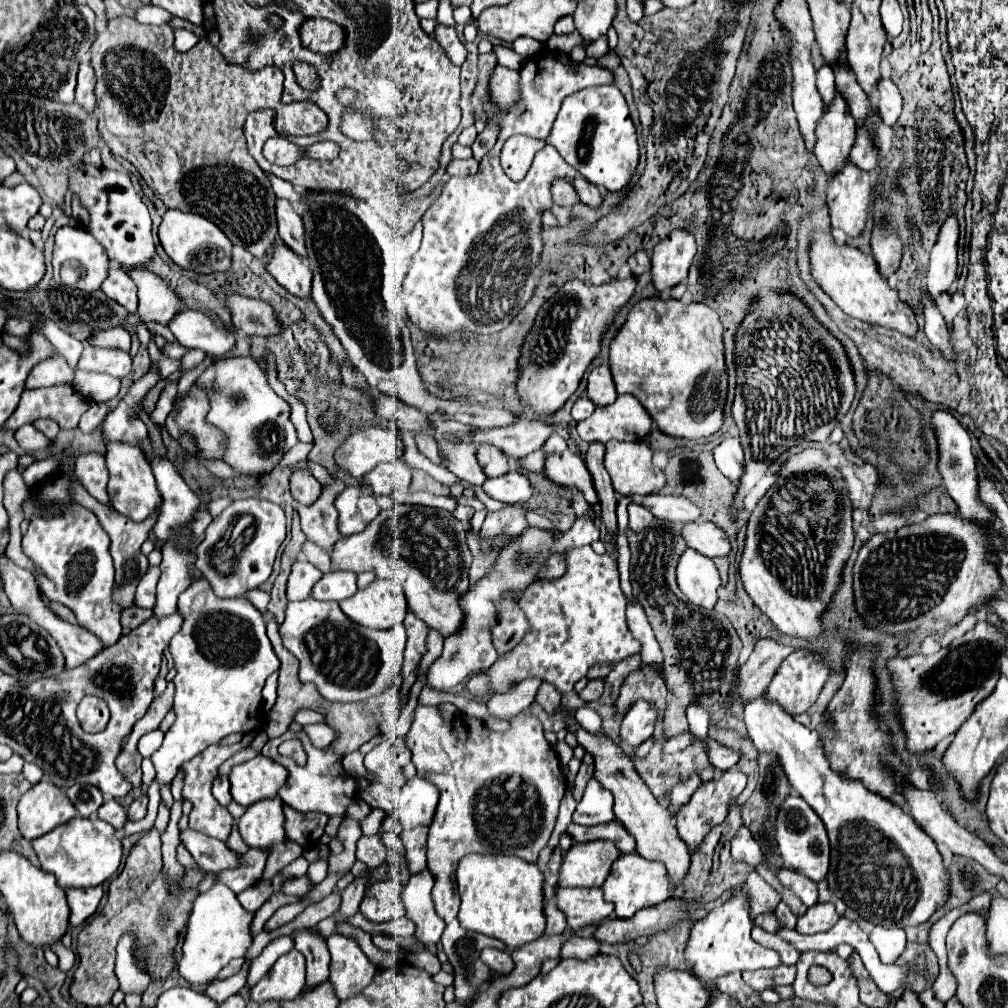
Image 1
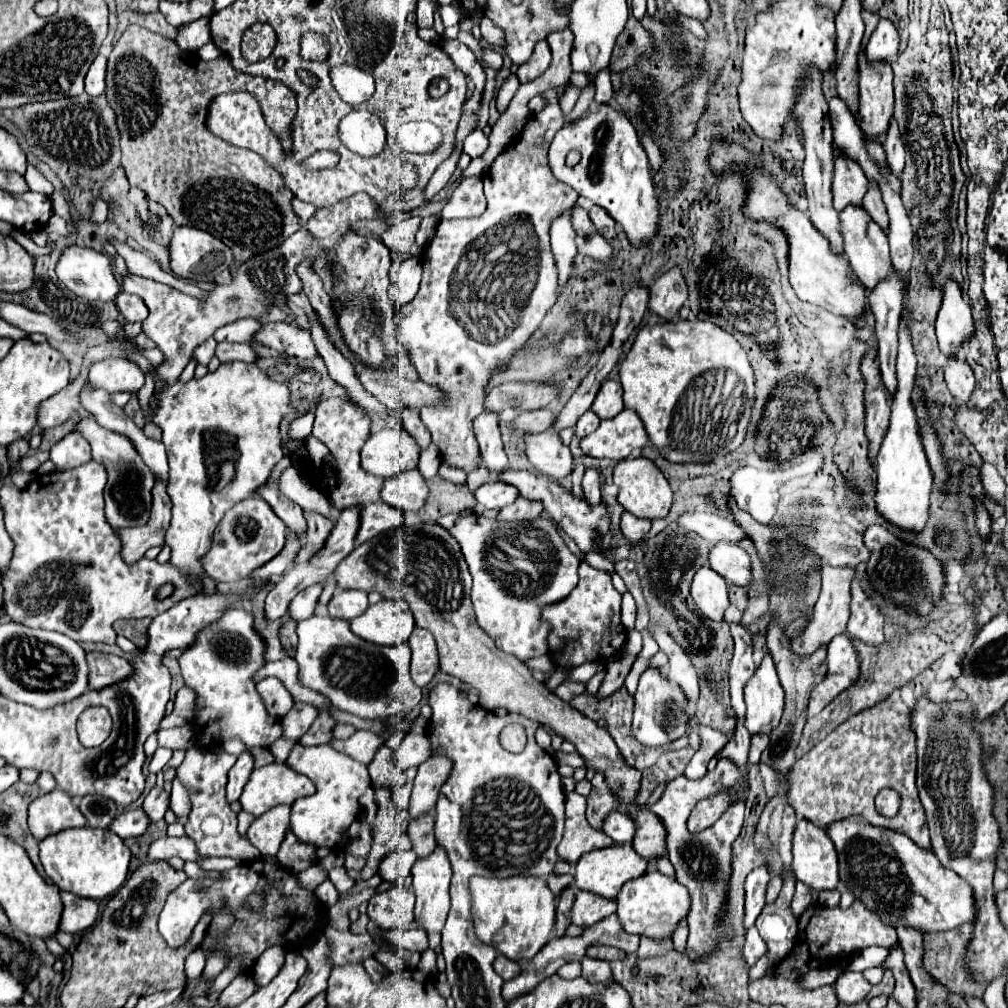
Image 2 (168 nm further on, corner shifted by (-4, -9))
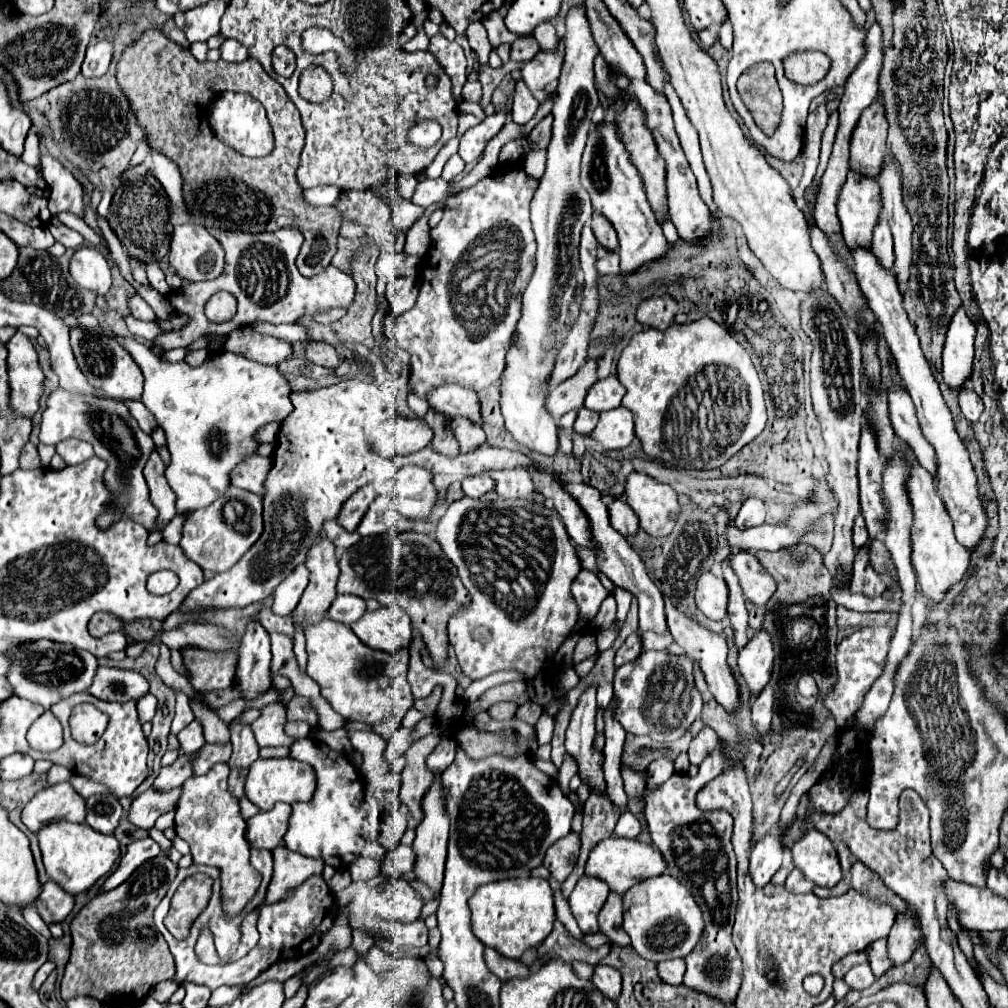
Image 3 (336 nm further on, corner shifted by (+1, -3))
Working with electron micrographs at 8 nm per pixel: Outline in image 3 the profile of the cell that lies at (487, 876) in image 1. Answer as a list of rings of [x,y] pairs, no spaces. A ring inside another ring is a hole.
[[[524,877],[524,879],[502,879],[486,885],[478,885],[470,897],[472,931],[488,947],[494,947],[500,955],[520,959],[528,949],[542,943],[552,931],[556,921],[552,887],[546,879]]]

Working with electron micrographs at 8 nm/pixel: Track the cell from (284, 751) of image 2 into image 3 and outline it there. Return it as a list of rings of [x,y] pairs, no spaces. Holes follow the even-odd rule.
[[[288,721],[284,731],[286,731],[286,733],[288,733],[288,737],[292,737],[292,739],[302,739],[302,737],[306,737],[306,735],[308,735],[310,725],[308,725],[308,723],[304,723],[304,721]]]

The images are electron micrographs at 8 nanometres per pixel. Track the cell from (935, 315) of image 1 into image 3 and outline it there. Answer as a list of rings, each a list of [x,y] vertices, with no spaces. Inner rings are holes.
[[[964,385],[958,391],[958,401],[960,401],[960,409],[962,409],[964,417],[974,423],[982,413],[982,399]]]

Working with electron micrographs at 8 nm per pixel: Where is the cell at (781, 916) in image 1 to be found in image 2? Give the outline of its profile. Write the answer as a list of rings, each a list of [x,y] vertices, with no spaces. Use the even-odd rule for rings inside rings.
[[[797,883],[797,889],[795,889],[795,895],[793,895],[793,903],[791,903],[791,909],[793,909],[793,915],[799,917],[803,913],[803,909],[807,909],[811,905],[811,889],[805,885],[805,883]]]

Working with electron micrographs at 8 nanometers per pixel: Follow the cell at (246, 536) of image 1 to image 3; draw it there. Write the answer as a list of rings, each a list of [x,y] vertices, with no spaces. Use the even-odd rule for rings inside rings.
[[[230,487],[212,507],[206,507],[204,511],[196,511],[188,515],[180,539],[180,547],[188,559],[198,563],[204,571],[222,573],[234,567],[240,557],[260,539],[264,531],[264,519],[262,519],[262,497]]]

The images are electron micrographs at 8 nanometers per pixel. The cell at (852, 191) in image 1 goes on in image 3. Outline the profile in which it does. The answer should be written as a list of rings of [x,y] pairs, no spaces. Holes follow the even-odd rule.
[[[856,247],[856,249],[850,249],[850,253],[854,259],[854,273],[856,273],[856,279],[860,283],[860,289],[864,291],[870,309],[878,317],[878,323],[882,327],[882,335],[894,353],[894,359],[898,365],[898,375],[900,375],[902,383],[908,387],[906,391],[910,393],[910,397],[914,401],[916,417],[918,417],[922,435],[926,437],[926,441],[936,451],[936,489],[938,489],[940,499],[946,505],[946,511],[952,517],[956,539],[964,547],[974,549],[976,543],[982,539],[984,529],[986,529],[986,511],[978,499],[976,475],[974,475],[972,463],[968,459],[968,451],[964,449],[964,445],[962,445],[962,441],[954,429],[952,415],[950,415],[950,411],[942,399],[942,393],[940,393],[938,383],[930,371],[930,365],[922,355],[918,335],[914,333],[910,321],[906,317],[902,293],[898,289],[896,275],[892,269],[886,269],[878,261],[878,257],[872,253],[870,247]]]

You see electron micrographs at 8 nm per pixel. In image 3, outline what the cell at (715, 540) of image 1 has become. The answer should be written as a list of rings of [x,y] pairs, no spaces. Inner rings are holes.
[[[748,551],[730,553],[726,557],[728,565],[734,569],[740,587],[744,591],[744,597],[756,605],[764,605],[772,593],[776,591],[776,581],[770,577],[770,573],[758,563],[758,559]]]

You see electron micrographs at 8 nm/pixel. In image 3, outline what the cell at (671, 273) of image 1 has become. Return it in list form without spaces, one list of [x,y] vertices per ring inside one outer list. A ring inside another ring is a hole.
[[[654,295],[654,297],[644,299],[638,305],[636,319],[642,325],[656,327],[656,329],[666,329],[672,323],[676,313],[678,313],[678,303],[676,303],[674,297],[670,297],[670,295]]]

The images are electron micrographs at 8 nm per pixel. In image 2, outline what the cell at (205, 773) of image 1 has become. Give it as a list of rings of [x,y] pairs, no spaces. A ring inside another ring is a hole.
[[[193,747],[187,751],[185,761],[177,767],[177,777],[189,787],[191,791],[191,813],[189,821],[185,823],[185,833],[197,845],[197,853],[201,857],[231,857],[239,861],[253,861],[259,859],[261,853],[249,843],[245,835],[237,833],[237,813],[231,811],[225,799],[225,785],[227,773],[233,767],[235,757],[229,753],[209,753],[207,749]]]

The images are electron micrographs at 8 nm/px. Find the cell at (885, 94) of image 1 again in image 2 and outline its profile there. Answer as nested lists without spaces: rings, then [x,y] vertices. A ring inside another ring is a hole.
[[[891,121],[891,127],[885,135],[883,149],[885,149],[885,159],[887,159],[891,173],[897,179],[901,179],[901,173],[903,173],[903,167],[905,167],[905,147],[903,147],[903,141],[901,141],[901,135],[899,135],[895,121]]]

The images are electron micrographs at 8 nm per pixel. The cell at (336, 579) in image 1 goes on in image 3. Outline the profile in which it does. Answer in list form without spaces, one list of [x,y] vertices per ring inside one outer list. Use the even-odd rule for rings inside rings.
[[[336,595],[336,599],[332,601],[332,605],[328,609],[328,617],[334,621],[340,621],[344,625],[350,625],[356,619],[360,619],[360,615],[364,615],[364,611],[366,611],[364,599],[360,599],[356,595]]]

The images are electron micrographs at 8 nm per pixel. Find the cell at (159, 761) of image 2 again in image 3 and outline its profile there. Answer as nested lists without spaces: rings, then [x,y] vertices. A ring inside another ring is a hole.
[[[176,691],[176,715],[172,719],[172,727],[170,727],[170,733],[178,735],[190,721],[194,719],[194,713],[188,705],[188,697],[180,691]]]

